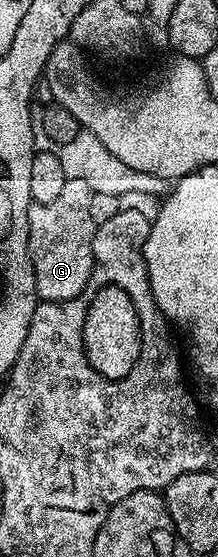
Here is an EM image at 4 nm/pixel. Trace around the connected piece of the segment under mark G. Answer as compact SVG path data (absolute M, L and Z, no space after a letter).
M68 179L61 195L50 205L33 203L28 208L28 252L34 265L36 294L43 302L61 303L78 297L96 268L92 242L98 225L90 217L92 193L86 181Z

